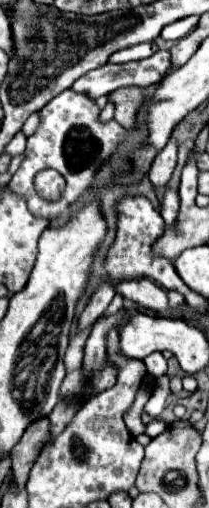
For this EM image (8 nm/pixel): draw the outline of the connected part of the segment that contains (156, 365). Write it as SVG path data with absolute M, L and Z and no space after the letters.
M156 351L148 355L144 360L147 372L152 376L160 377L166 374L168 364L161 352Z

